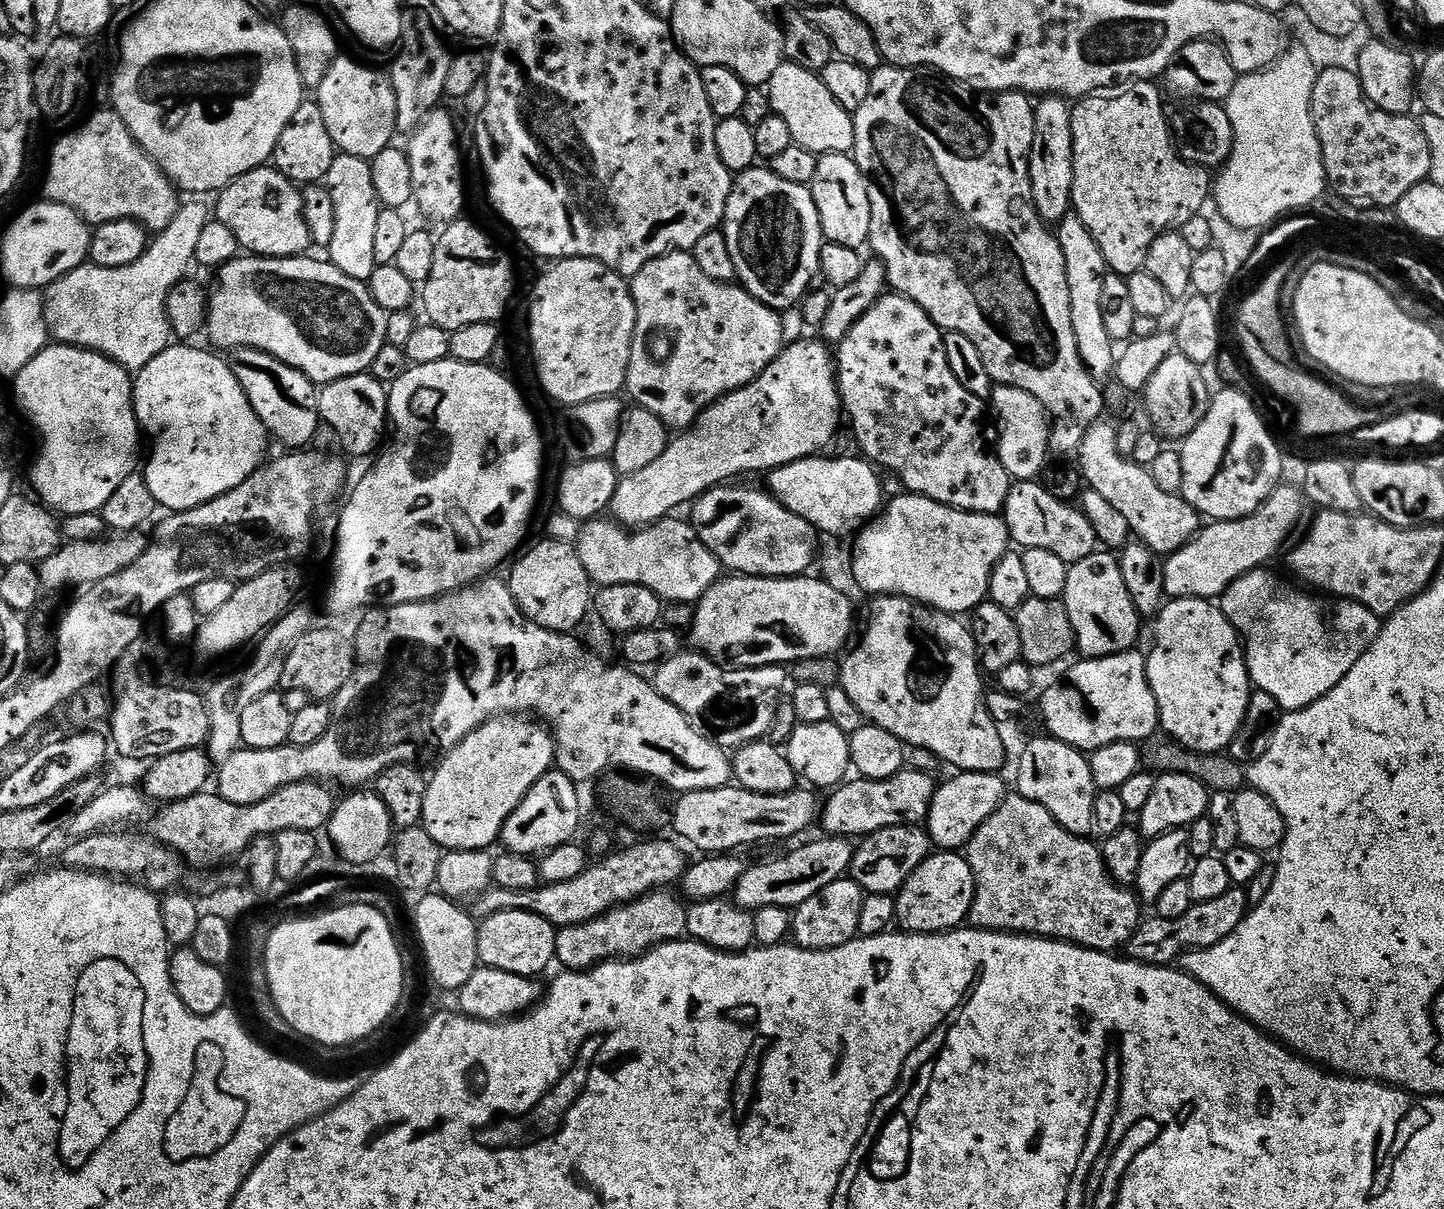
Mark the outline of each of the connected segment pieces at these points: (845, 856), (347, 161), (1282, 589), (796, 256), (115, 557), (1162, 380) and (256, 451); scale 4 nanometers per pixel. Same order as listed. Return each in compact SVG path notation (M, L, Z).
M848 838L823 839L812 840L794 849L789 856L782 856L770 864L758 864L754 868L745 869L736 884L735 904L753 914L766 906L795 910L802 902L806 902L806 898L814 898L818 890L826 890L830 882L845 879L852 866L853 841Z
M337 154L323 183L334 202L334 238L326 250L327 259L342 274L361 282L368 282L377 265L374 262L374 229L382 207L376 199L372 165L357 156Z
M1268 570L1248 572L1229 586L1218 604L1224 617L1232 623L1244 645L1244 659L1248 662L1249 677L1257 689L1273 696L1284 710L1308 708L1316 700L1322 699L1346 674L1358 658L1372 645L1382 627L1381 617L1374 615L1369 608L1355 604L1353 600L1320 598L1315 600L1307 591L1295 592L1287 588Z
M760 167L747 168L735 177L732 193L726 202L722 231L726 243L730 245L736 275L743 288L767 308L785 310L784 308L792 308L797 303L796 308L813 287L812 279L821 275L820 259L826 243L822 218L811 187L786 182L786 178L778 178L771 167Z
M143 531L122 532L108 534L98 540L90 542L68 542L59 548L50 558L46 558L39 564L39 587L49 588L52 592L60 592L63 588L83 589L102 582L106 578L114 578L126 566L132 566L147 550L150 540Z
M1179 354L1167 356L1154 370L1146 389L1147 412L1152 419L1152 427L1161 437L1177 436L1183 438L1189 436L1200 419L1208 413L1210 403L1210 391L1204 381L1205 369L1199 364L1190 362L1190 358Z
M176 342L166 350L162 350L162 354L158 354L158 358L154 358L154 362L147 364L141 372L135 373L132 390L132 401L136 407L136 421L140 423L140 431L146 437L147 443L149 440L153 444L153 448L149 452L147 449L146 459L142 464L142 475L146 486L150 486L150 494L154 494L157 505L161 509L168 508L164 510L167 510L169 513L185 512L191 508L197 508L214 498L218 498L222 494L226 494L230 490L234 490L238 486L242 486L242 482L246 482L246 478L250 478L255 474L256 469L260 467L262 463L260 455L264 452L264 440L266 441L266 433L262 422L258 418L258 414L254 414L254 410L250 406L250 402L246 398L238 378L234 378L232 367L228 365L227 359L223 355L209 350L207 347L204 347L205 349L191 348L192 346L188 342Z

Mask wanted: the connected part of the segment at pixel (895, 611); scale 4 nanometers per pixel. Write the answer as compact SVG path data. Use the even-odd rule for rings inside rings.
M877 596L871 601L873 604L868 608L868 625L864 628L864 637L860 640L860 645L843 657L840 664L840 683L839 687L844 688L848 695L848 700L856 704L856 708L865 717L865 721L877 724L882 730L890 730L894 738L898 738L909 749L925 748L928 752L933 752L940 760L945 760L948 764L953 764L954 769L963 772L990 772L999 773L1004 767L1005 753L1002 744L1001 725L996 723L996 719L990 714L988 701L986 699L986 687L984 688L985 677L982 675L982 669L976 651L976 643L972 637L971 631L966 627L963 619L947 612L937 612L935 608L930 608L916 603L915 600L907 600L904 596Z

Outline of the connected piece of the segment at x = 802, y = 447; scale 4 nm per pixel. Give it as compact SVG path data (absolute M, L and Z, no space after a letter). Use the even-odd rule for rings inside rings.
M816 340L789 343L757 380L713 402L696 421L677 431L651 459L641 463L644 464L641 468L639 465L631 474L621 475L612 494L611 519L621 526L636 530L665 519L683 504L691 505L703 492L709 492L725 482L735 481L732 479L743 472L767 474L773 468L781 468L790 462L823 453L827 449L824 447L835 438L840 428L842 399L833 349L827 343Z

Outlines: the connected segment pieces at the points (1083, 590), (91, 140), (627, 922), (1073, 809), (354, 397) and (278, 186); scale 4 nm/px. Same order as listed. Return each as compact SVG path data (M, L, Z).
M1111 551L1091 552L1069 567L1062 603L1072 627L1075 651L1080 651L1081 657L1097 660L1129 651L1140 636L1142 617L1130 598L1130 590L1126 590L1120 561Z
M114 110L107 111L96 112L92 117L89 115L75 130L65 131L68 133L53 146L48 156L48 173L44 176L44 192L48 195L45 197L51 203L72 208L92 226L111 220L138 220L149 233L159 234L170 226L170 222L174 222L178 214L182 203L178 189L168 175L140 149L120 115Z
M668 890L652 892L633 904L613 908L606 915L585 924L559 929L556 933L556 960L561 964L561 969L586 972L598 964L642 956L652 948L685 939L689 905L679 895L672 894Z
M1032 738L1027 741L1015 787L1018 789L1019 795L1026 797L1027 800L1033 800L1041 804L1054 818L1054 822L1058 822L1058 826L1070 830L1070 834L1085 838L1091 837L1096 826L1095 800L1098 789L1094 782L1089 757L1081 752L1079 748L1071 748L1070 745L1064 744L1060 740L1043 739L1034 740Z
M361 374L325 384L318 395L320 419L336 435L337 442L352 456L371 457L377 451L376 443L383 432L385 435L389 423L388 388L379 384L371 374Z
M275 166L255 168L242 174L242 178L238 178L234 183L224 187L217 200L220 201L217 202L216 208L214 204L215 219L230 226L234 238L238 238L241 249L245 253L253 256L286 258L287 256L305 255L313 247L310 230L306 226L306 218L304 217L303 191L291 180L287 180Z

